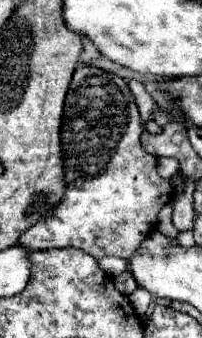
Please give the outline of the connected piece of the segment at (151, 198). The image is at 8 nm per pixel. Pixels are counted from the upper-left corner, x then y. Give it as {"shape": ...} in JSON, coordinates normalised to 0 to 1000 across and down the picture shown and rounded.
{"shape":[[[436,192],[386,198],[327,281],[307,382],[297,382],[327,571],[248,618],[248,630],[208,636],[208,648],[188,648],[188,660],[149,672],[149,683],[109,689],[89,725],[139,743],[376,731],[465,754],[475,766],[535,754],[644,766],[644,754],[663,754],[693,713],[762,683],[782,624],[851,595],[851,547],[832,530],[802,530],[782,518],[772,506],[782,470],[703,441],[693,393],[703,393],[693,334],[624,240],[604,228],[545,222],[475,198],[436,198]]]}

